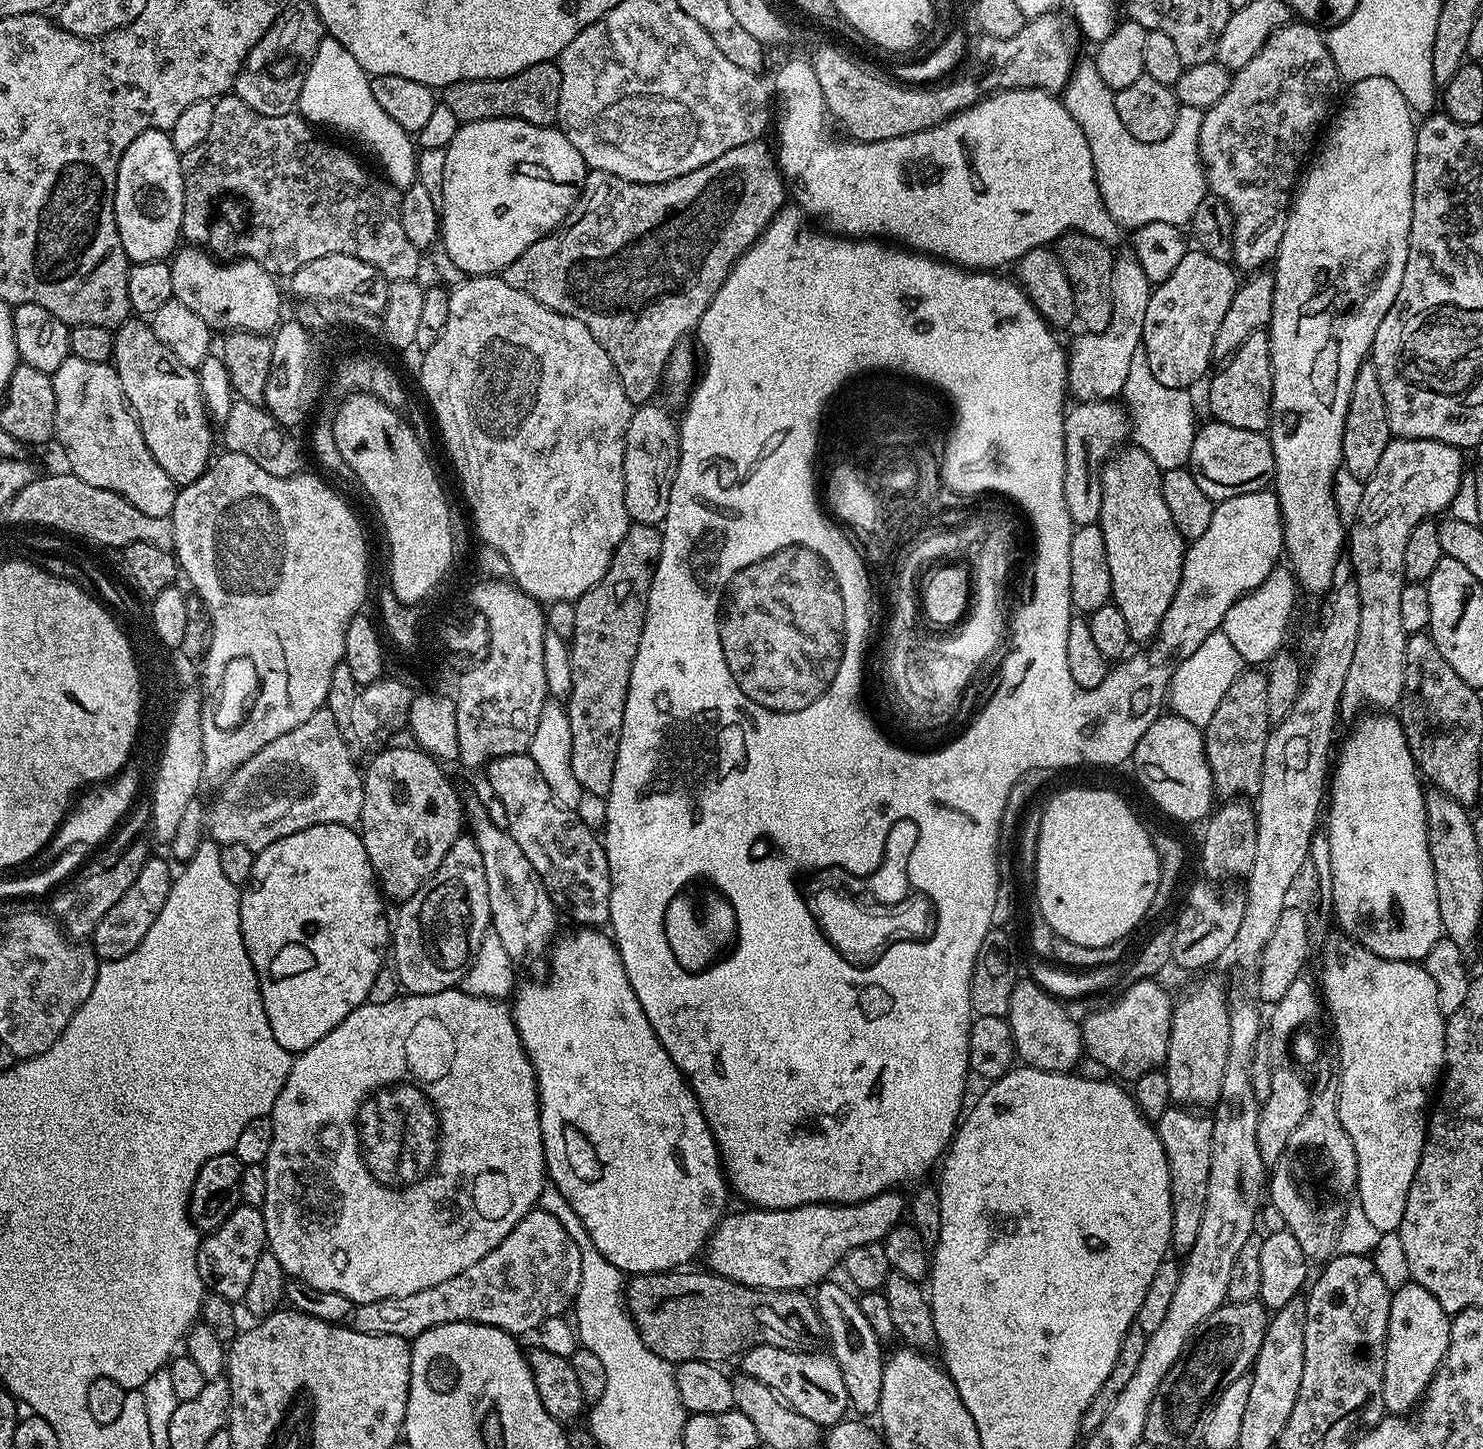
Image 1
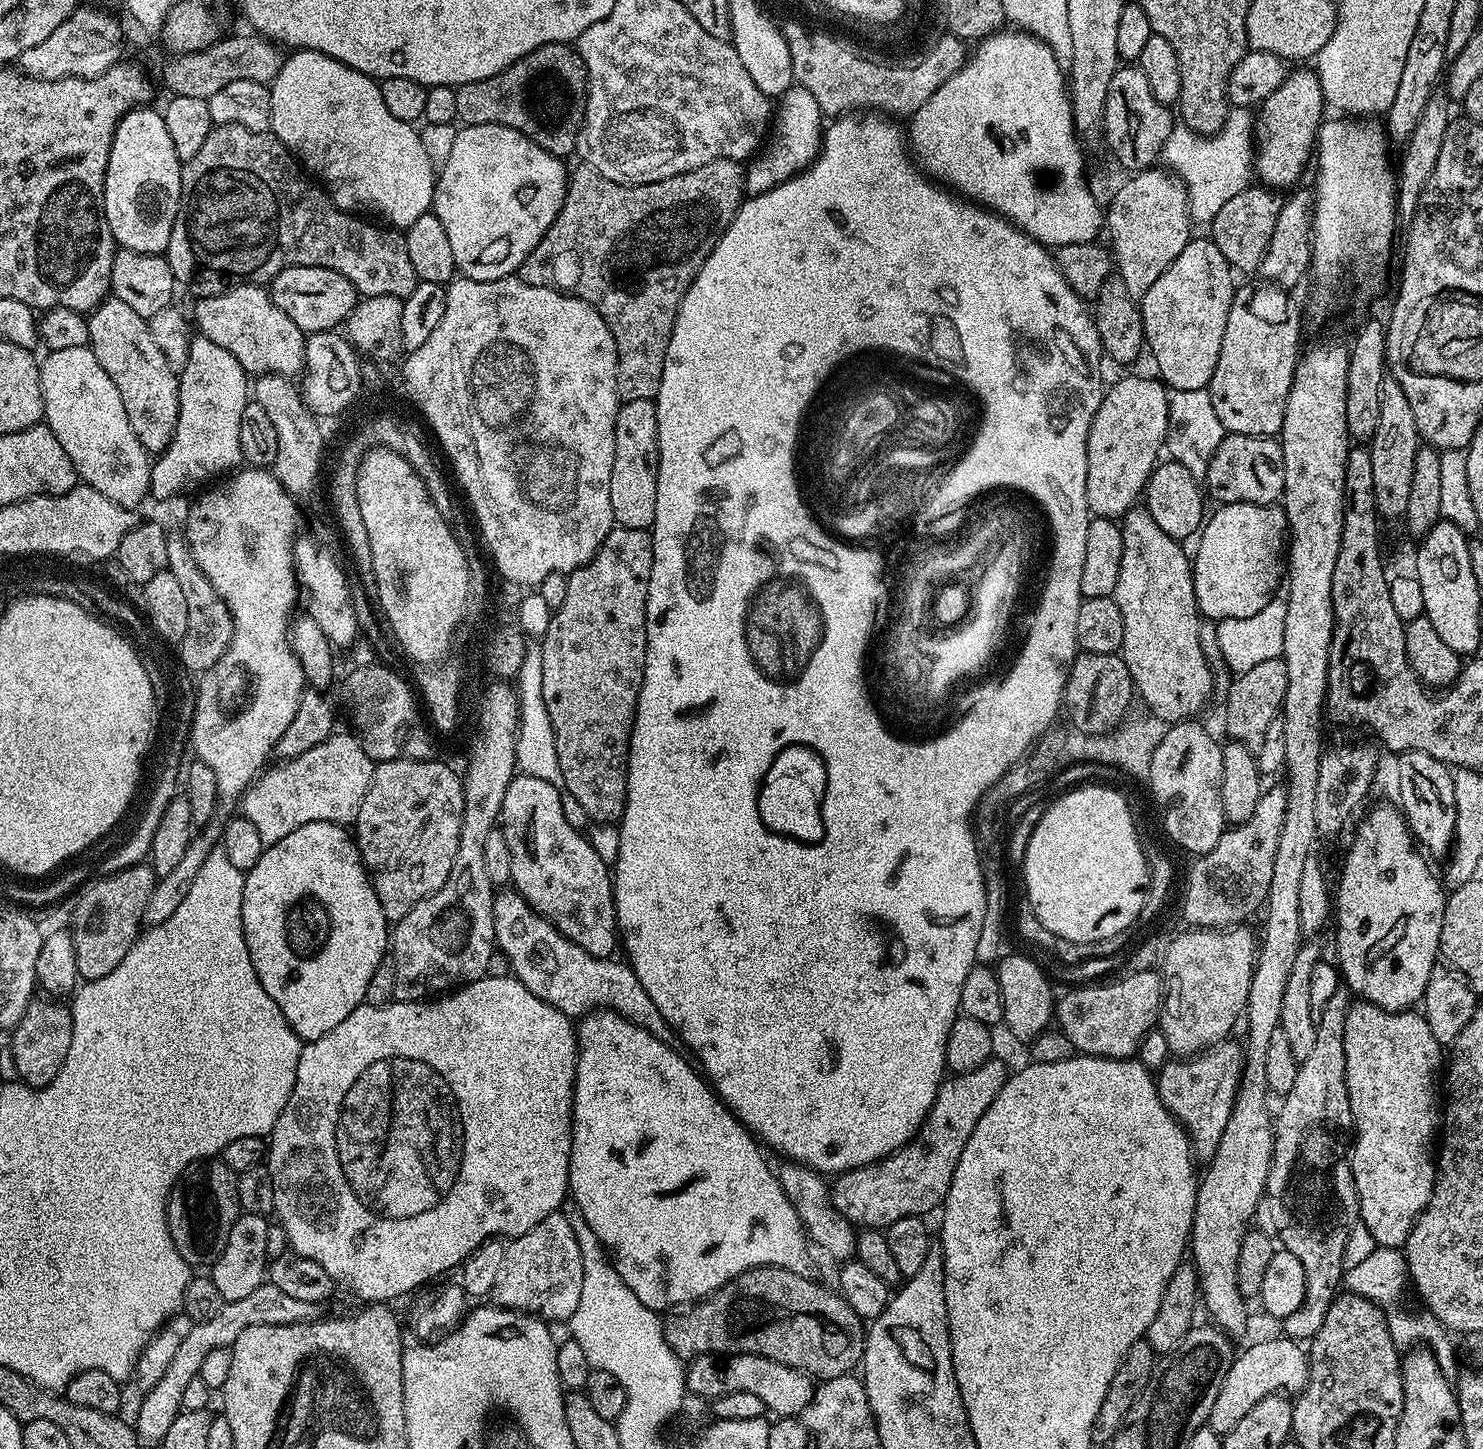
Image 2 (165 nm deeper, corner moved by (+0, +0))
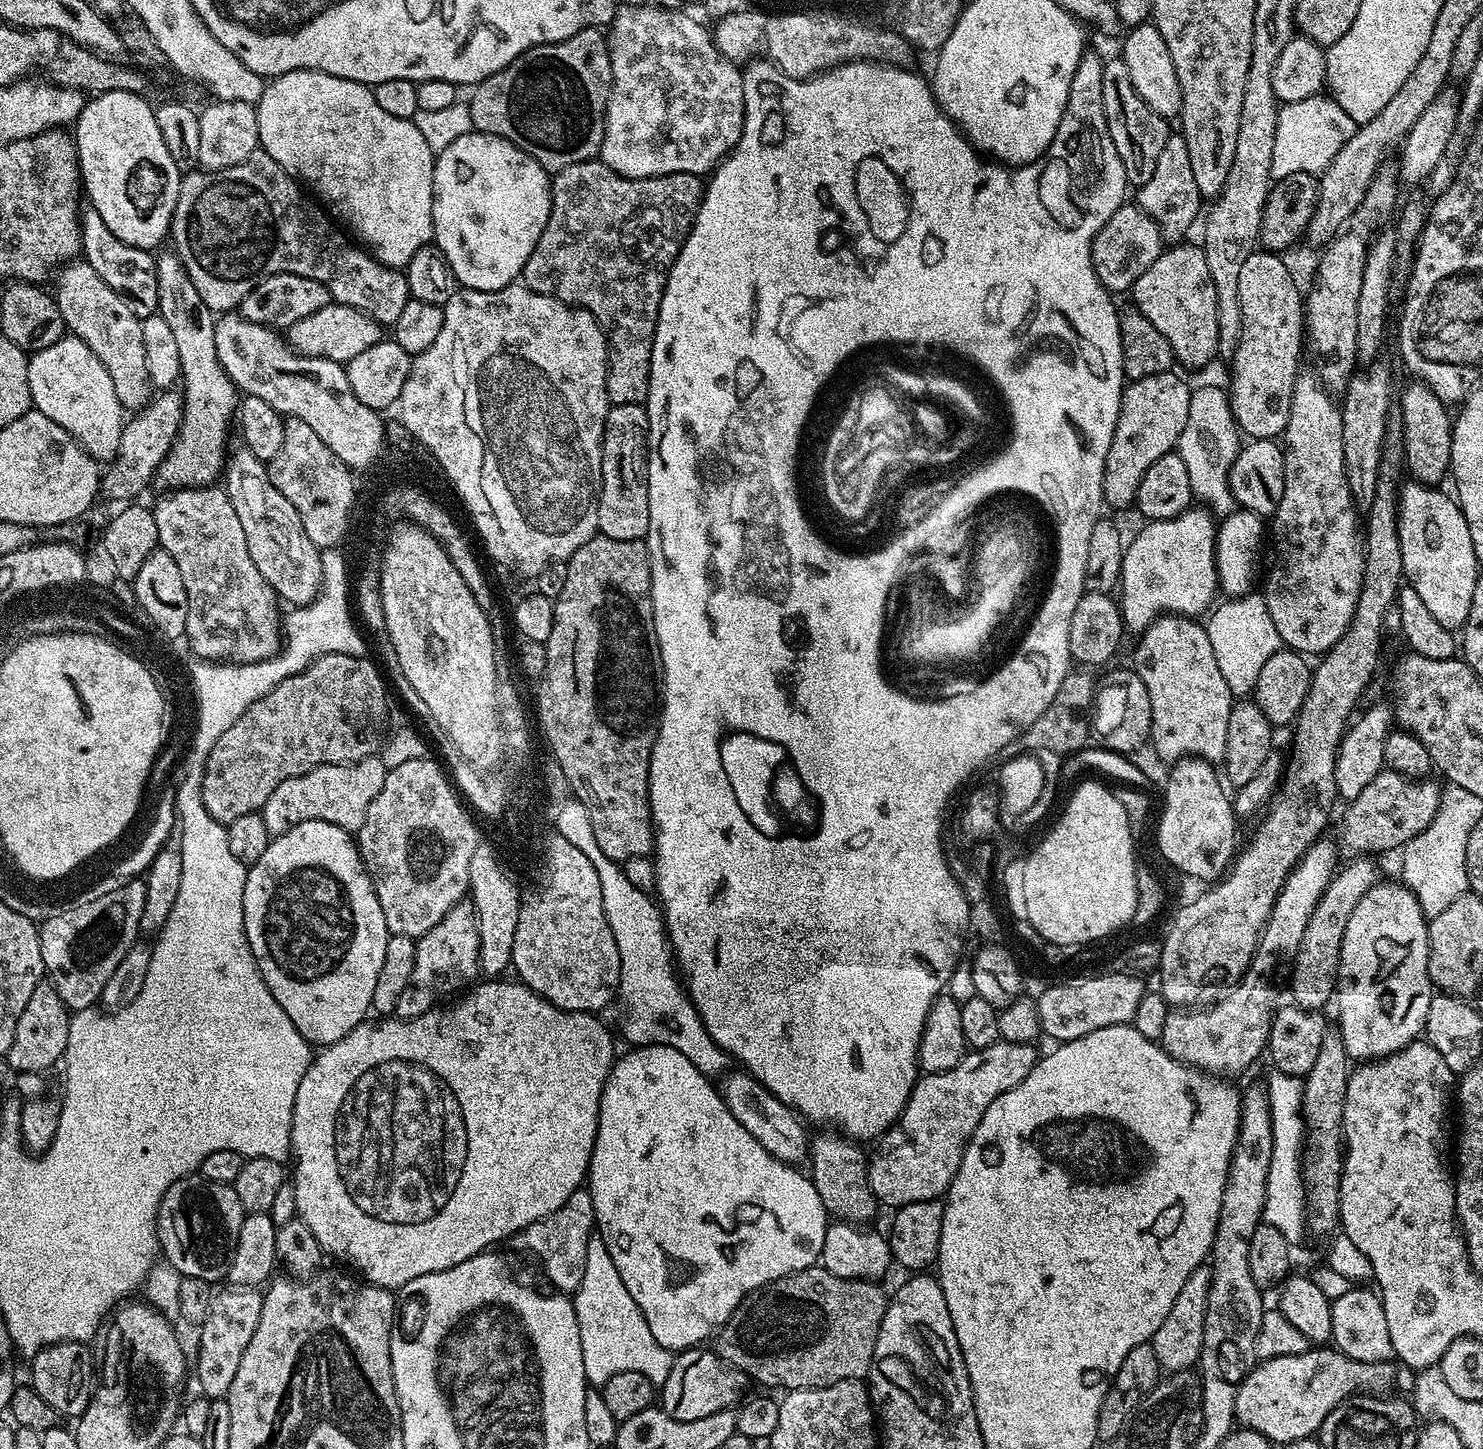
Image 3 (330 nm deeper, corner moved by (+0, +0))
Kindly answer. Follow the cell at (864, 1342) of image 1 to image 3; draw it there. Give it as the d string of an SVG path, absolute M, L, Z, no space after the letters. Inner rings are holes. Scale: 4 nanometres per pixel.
M641 1044L627 1050L629 1052L625 1056L623 1053L613 1064L602 1090L598 1134L594 1138L586 1187L594 1202L595 1231L602 1242L606 1242L606 1250L610 1250L610 1258L618 1270L618 1278L626 1282L630 1298L638 1302L638 1310L642 1310L642 1318L646 1318L646 1326L650 1326L654 1342L673 1354L679 1354L703 1345L703 1340L711 1341L730 1318L730 1314L734 1314L734 1310L755 1288L761 1288L763 1284L790 1276L794 1272L801 1272L805 1266L815 1265L820 1258L830 1217L822 1206L822 1198L811 1179L805 1173L803 1176L793 1165L774 1158L747 1130L742 1130L742 1122L738 1122L738 1118L734 1118L734 1114L726 1110L726 1102L720 1097L717 1085L700 1072L698 1066L694 1066L694 1062L686 1058L686 1054L665 1044Z

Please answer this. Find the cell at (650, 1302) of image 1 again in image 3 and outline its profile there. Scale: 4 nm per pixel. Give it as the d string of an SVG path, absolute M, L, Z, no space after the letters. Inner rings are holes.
M805 1266L801 1272L794 1272L790 1276L783 1276L777 1280L772 1280L769 1284L763 1284L761 1288L755 1290L739 1304L730 1314L727 1322L717 1331L714 1337L714 1350L730 1366L745 1372L749 1381L765 1384L765 1389L791 1390L794 1388L825 1388L834 1386L834 1382L843 1380L864 1380L872 1368L874 1360L874 1350L878 1342L878 1330L882 1326L882 1318L888 1309L890 1299L889 1293L880 1289L881 1285L874 1280L843 1280L834 1274L830 1274L822 1266Z

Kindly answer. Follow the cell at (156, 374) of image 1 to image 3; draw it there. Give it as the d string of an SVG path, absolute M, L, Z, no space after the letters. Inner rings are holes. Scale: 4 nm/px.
M77 258L55 273L56 288L54 295L58 310L62 310L65 329L77 336L94 354L98 354L98 362L106 366L106 374L110 374L110 382L114 382L114 394L118 394L118 402L126 410L140 410L150 399L150 385L146 370L146 346L142 346L142 326L140 320L98 278L94 266L87 264L83 258Z

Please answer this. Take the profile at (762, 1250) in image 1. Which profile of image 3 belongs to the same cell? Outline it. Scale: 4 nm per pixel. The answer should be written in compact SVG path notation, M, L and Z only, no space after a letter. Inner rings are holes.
M999 1039L990 1046L969 1051L950 1070L930 1072L917 1079L899 1120L879 1137L876 1153L871 1153L868 1161L870 1187L883 1207L885 1204L895 1210L910 1202L940 1200L947 1193L966 1146L978 1122L982 1122L982 1114L986 1114L986 1106L1018 1086L1034 1070L1036 1047L1035 1043Z

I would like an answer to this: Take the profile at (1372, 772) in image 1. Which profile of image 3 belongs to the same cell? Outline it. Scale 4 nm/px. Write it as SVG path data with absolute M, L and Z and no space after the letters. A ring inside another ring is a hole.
M1378 882L1362 894L1362 902L1354 906L1342 938L1334 1008L1340 1011L1338 1031L1342 1042L1349 1057L1356 1062L1380 1060L1417 1039L1424 1031L1426 1010L1434 995L1428 976L1428 920L1412 891L1402 882L1395 883Z

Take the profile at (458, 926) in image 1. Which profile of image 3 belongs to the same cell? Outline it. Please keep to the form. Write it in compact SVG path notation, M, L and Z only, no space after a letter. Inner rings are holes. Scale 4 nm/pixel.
M461 902L444 915L442 922L438 922L438 926L434 926L434 930L430 930L416 940L414 974L410 974L410 982L398 998L395 1015L401 1020L418 1018L429 1012L431 1008L437 1007L445 998L467 989L480 975L476 912L472 909L471 903Z

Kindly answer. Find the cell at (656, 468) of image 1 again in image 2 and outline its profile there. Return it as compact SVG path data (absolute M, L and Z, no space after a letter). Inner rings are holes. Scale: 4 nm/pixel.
M650 400L623 401L614 422L614 470L610 470L610 510L612 519L621 528L651 529L658 494L658 422L656 405Z

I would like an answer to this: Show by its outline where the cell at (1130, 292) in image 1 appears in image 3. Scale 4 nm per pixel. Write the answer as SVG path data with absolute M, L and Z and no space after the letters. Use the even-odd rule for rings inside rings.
M1169 135L1166 146L1162 146L1162 154L1158 154L1158 166L1154 166L1154 174L1150 182L1139 185L1135 203L1155 222L1163 232L1163 239L1168 242L1180 242L1185 239L1188 227L1201 215L1202 197L1198 186L1194 183L1194 173L1190 167L1190 150L1186 150L1183 135Z

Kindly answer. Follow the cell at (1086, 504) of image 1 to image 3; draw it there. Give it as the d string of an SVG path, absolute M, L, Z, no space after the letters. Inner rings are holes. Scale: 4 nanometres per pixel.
M1175 371L1150 374L1150 378L1133 380L1125 387L1114 438L1110 442L1110 454L1106 454L1104 467L1104 502L1109 509L1135 505L1142 474L1146 474L1146 470L1150 470L1162 454L1177 447L1190 411L1193 389L1176 375Z

